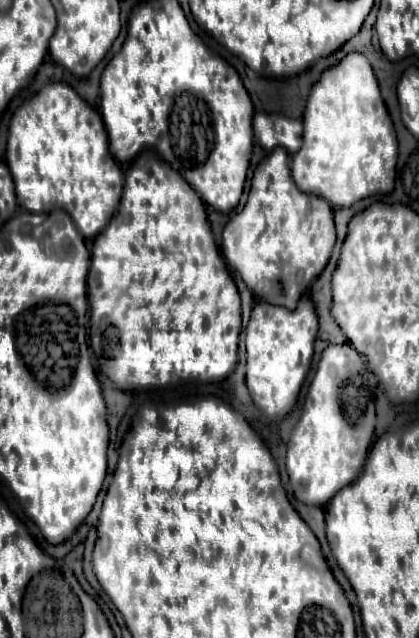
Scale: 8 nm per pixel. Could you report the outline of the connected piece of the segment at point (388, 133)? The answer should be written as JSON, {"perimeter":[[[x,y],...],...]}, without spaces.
{"perimeter":[[[348,53],[336,67],[324,71],[312,87],[303,114],[302,149],[292,157],[292,179],[304,193],[312,193],[336,207],[350,207],[372,195],[388,195],[394,191],[398,143],[392,119],[380,95],[376,75],[362,53]]]}

